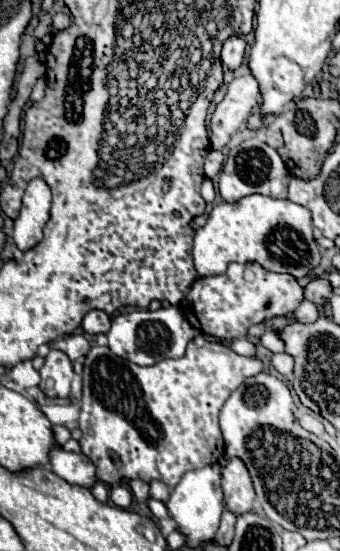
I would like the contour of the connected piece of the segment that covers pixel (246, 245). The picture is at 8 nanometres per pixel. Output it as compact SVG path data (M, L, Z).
M251 194L235 204L213 206L207 224L195 232L193 260L199 276L215 276L227 270L229 262L259 262L271 272L287 272L295 278L311 274L321 254L313 238L311 212L291 200Z

